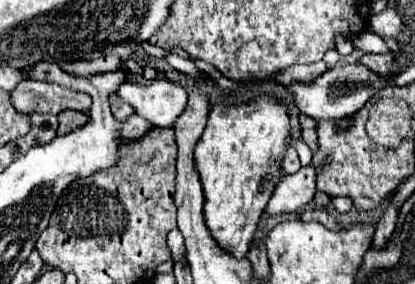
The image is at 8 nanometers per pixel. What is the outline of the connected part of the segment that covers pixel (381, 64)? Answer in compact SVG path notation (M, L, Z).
M363 55L359 59L361 65L369 67L371 71L377 71L377 75L391 75L393 71L397 71L397 65L395 65L395 59L393 55Z

